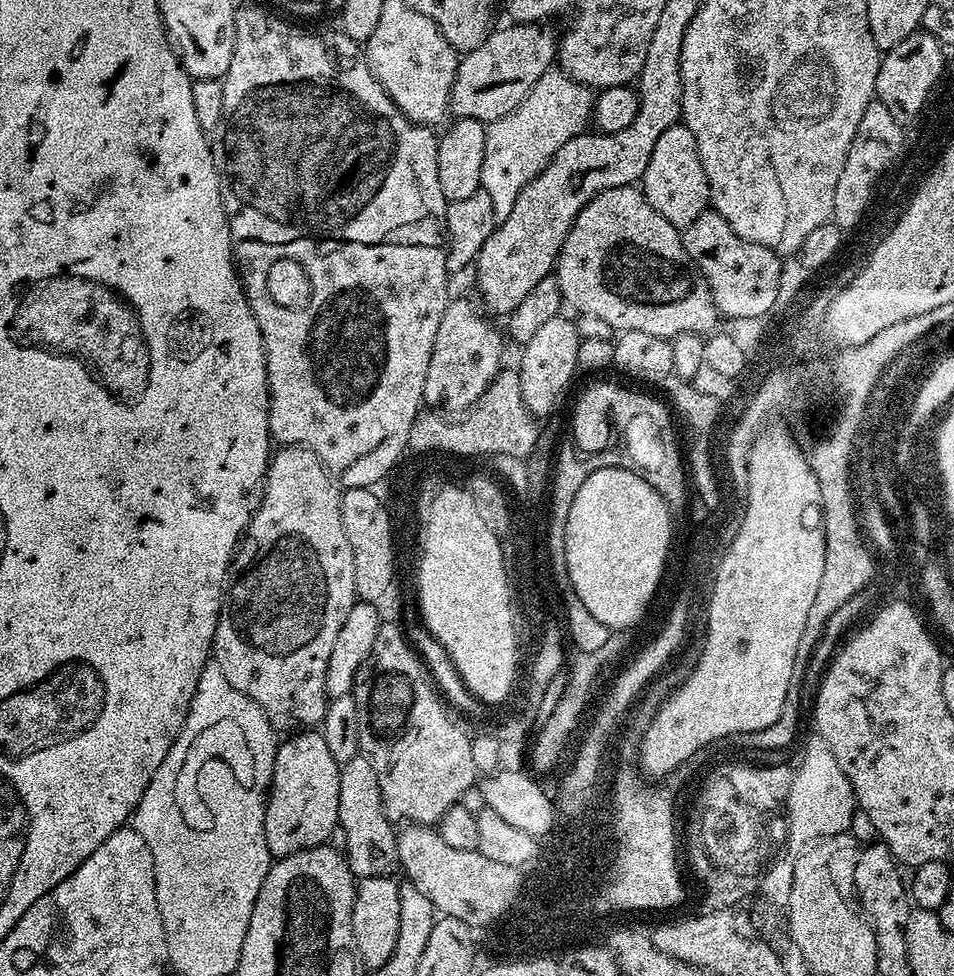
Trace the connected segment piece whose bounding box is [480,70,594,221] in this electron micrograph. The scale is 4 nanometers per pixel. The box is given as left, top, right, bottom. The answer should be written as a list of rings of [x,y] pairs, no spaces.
[[[549,70],[513,112],[487,125],[480,153],[480,186],[490,198],[492,215],[497,221],[508,217],[520,191],[546,167],[557,150],[566,142],[570,142],[570,138],[579,136],[585,131],[590,120],[593,99],[593,93],[584,85],[568,79],[559,70]]]

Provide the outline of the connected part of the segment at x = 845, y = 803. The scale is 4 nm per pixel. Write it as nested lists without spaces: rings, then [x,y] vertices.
[[[815,734],[809,736],[804,757],[796,772],[794,768],[791,773],[791,784],[786,797],[786,836],[788,840],[797,840],[800,846],[847,833],[853,823],[856,808],[856,795],[852,793],[846,774],[842,774],[842,766],[838,766],[834,754],[830,754],[826,742],[822,742]]]

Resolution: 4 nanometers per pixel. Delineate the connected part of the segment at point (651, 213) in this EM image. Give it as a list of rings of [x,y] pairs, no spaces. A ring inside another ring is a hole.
[[[627,184],[598,193],[576,215],[560,246],[560,253],[556,255],[554,275],[561,301],[567,307],[569,304],[573,313],[602,318],[602,322],[609,324],[617,333],[641,332],[665,338],[683,332],[711,333],[717,327],[718,313],[708,289],[694,279],[693,269],[680,241],[681,235],[681,229],[655,212],[639,187]]]

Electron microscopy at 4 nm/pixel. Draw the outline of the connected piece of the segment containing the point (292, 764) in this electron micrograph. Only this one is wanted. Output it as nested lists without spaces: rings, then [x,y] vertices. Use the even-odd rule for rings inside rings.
[[[300,730],[295,734],[279,741],[272,767],[272,783],[269,784],[264,802],[264,841],[268,847],[269,857],[279,858],[289,856],[298,850],[307,848],[317,848],[319,844],[328,844],[333,830],[338,826],[338,778],[340,777],[340,765],[336,763],[334,754],[330,754],[330,749],[326,746],[326,738],[316,730]]]

